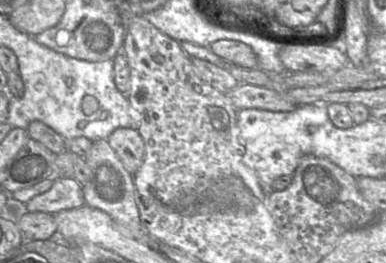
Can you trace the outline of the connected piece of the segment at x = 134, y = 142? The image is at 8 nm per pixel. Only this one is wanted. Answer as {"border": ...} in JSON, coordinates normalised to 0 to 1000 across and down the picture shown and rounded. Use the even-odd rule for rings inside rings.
{"border":[[[303,487],[277,532],[324,643],[347,665],[376,597],[376,548],[358,494]]]}

